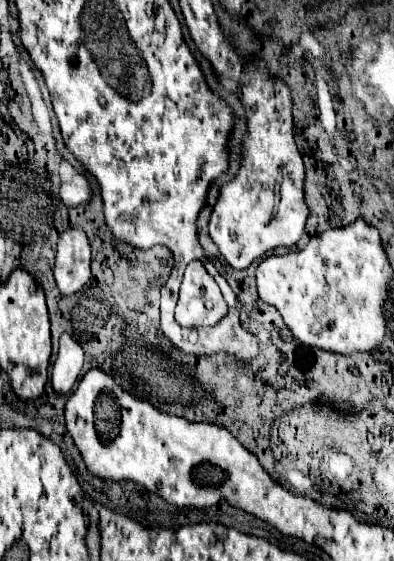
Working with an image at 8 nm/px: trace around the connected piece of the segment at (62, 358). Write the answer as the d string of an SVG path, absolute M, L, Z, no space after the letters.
M62 334L60 352L52 366L52 378L50 378L50 382L58 394L68 394L72 390L74 382L80 376L82 364L84 364L82 346L70 334Z

